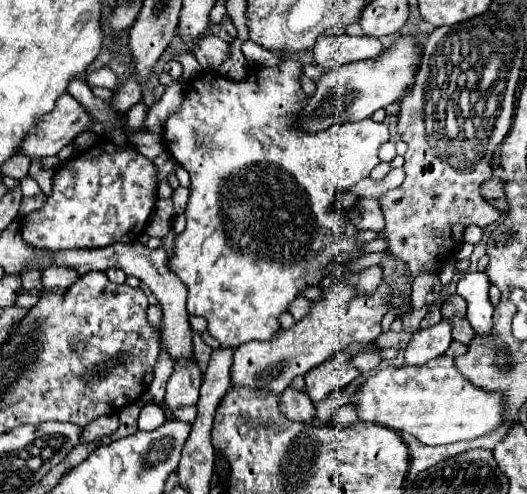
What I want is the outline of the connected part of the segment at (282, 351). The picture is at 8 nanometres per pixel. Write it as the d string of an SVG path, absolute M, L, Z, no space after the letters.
M335 282L333 286L323 290L323 296L325 296L323 302L313 302L311 312L301 322L295 322L295 326L291 330L281 328L281 334L277 334L277 338L273 338L273 342L241 344L235 350L235 358L233 358L233 366L231 366L231 386L233 388L247 386L253 390L269 390L271 394L281 394L295 376L307 374L309 370L313 370L315 366L325 362L331 354L339 352L343 346L353 344L353 342L367 344L379 336L379 324L387 312L387 308L383 304L385 298L389 296L387 286L379 286L377 294L371 294L369 298L361 298L359 294L353 294L353 290L349 290L349 286L341 286L341 282Z

